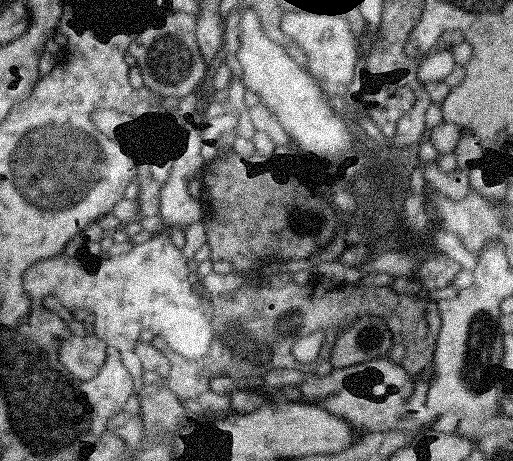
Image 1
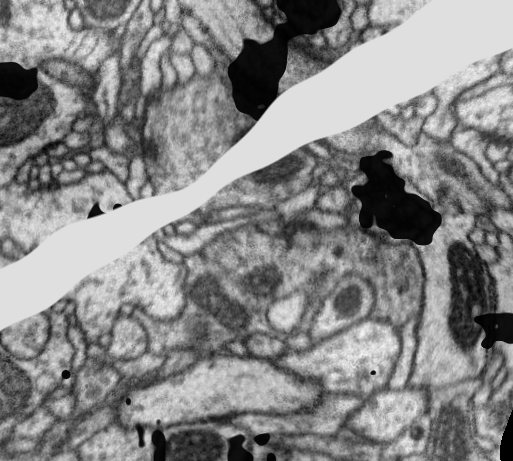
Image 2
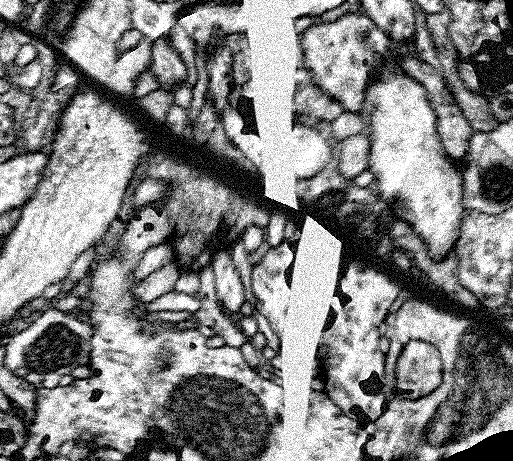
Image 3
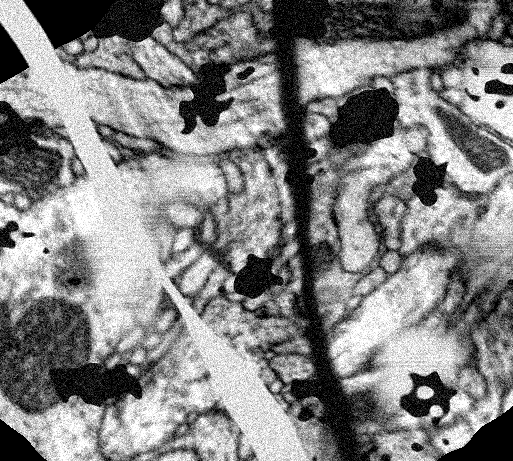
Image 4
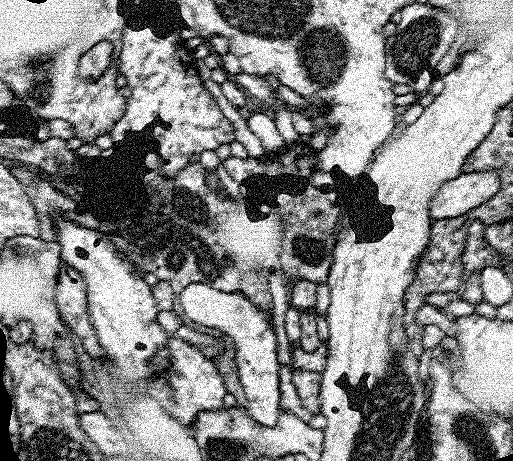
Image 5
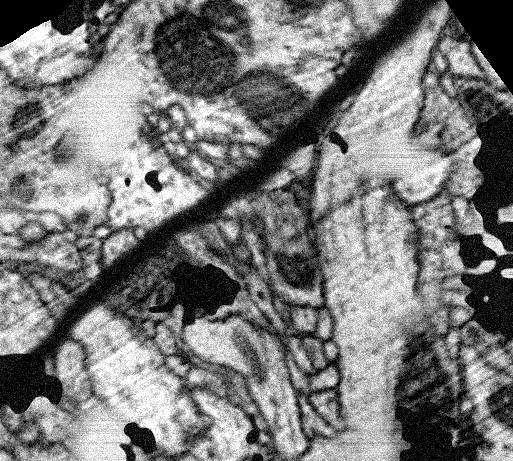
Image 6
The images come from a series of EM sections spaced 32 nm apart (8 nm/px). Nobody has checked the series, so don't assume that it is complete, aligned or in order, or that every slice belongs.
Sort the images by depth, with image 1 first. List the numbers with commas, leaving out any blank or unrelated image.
1, 2, 3, 4, 5, 6

